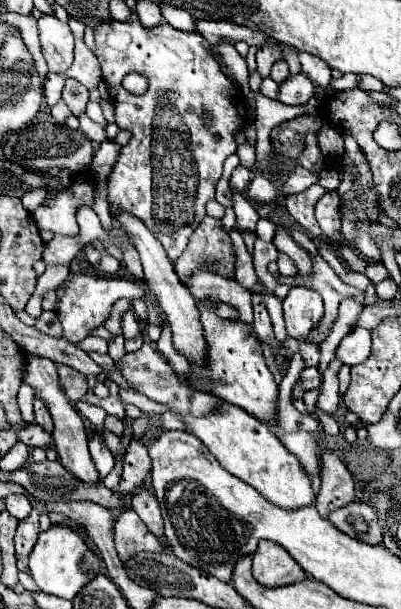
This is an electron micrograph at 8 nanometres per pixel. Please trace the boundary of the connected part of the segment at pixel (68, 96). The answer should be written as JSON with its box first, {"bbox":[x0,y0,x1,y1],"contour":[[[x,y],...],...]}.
{"bbox":[62,78,88,114],"contour":[[[68,78],[68,80],[66,80],[66,86],[64,86],[64,92],[62,92],[62,100],[70,106],[70,110],[72,110],[74,114],[80,114],[80,112],[86,110],[88,90],[86,90],[80,82]]]}

